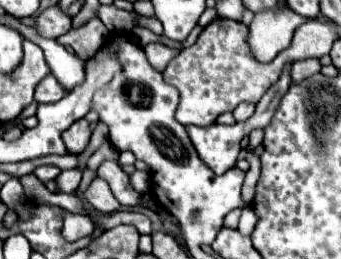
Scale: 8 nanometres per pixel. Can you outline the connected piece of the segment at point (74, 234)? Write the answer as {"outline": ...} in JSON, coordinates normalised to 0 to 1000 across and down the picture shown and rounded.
{"outline":[[[185,811],[185,919],[196,934],[220,934],[273,888],[279,873],[255,826],[214,826],[202,811]]]}

